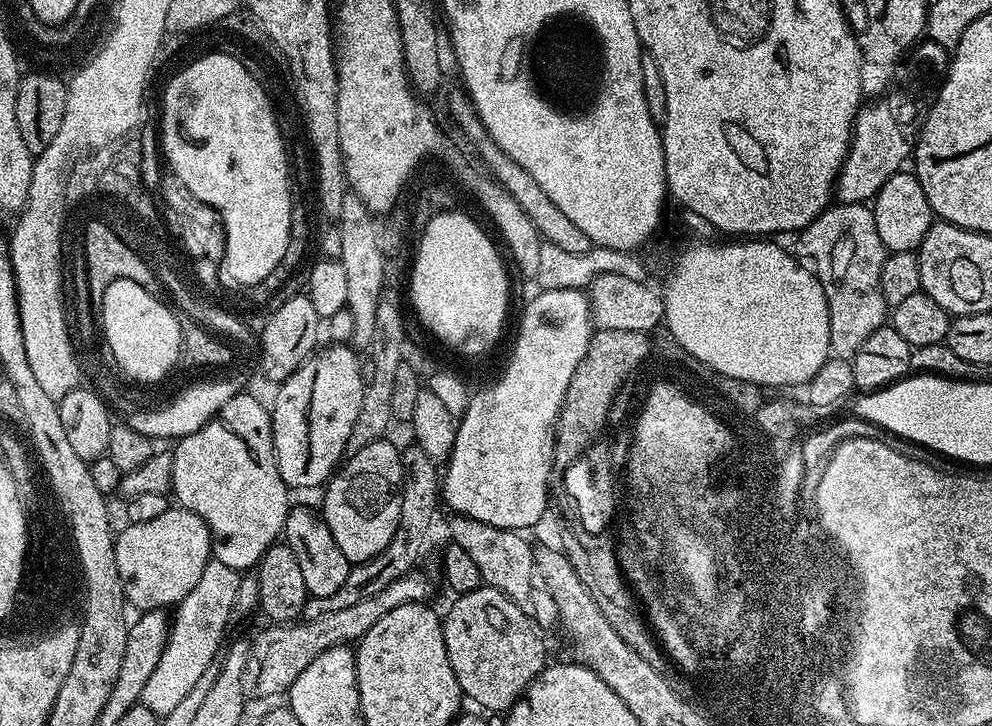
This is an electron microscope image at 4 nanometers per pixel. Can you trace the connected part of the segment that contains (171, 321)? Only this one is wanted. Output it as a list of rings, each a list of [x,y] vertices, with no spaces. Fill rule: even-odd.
[[[116,280],[108,285],[104,308],[112,348],[118,349],[116,367],[123,375],[125,372],[132,380],[156,384],[167,372],[169,375],[175,369],[178,358],[178,326],[182,320],[160,296],[136,282]]]

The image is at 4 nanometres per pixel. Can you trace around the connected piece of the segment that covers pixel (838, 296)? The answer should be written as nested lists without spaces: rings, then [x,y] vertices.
[[[833,203],[814,222],[801,228],[795,240],[795,255],[801,261],[810,262],[812,273],[816,275],[816,280],[826,294],[830,314],[830,346],[828,347],[830,356],[851,362],[854,354],[858,354],[862,342],[866,342],[866,338],[870,338],[874,330],[885,327],[886,317],[890,312],[888,303],[882,298],[882,262],[886,249],[882,238],[878,238],[878,226],[874,226],[871,207],[867,203]]]

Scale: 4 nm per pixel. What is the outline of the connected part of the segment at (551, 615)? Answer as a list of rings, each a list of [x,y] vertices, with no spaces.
[[[453,515],[448,524],[448,540],[462,546],[470,559],[478,566],[481,581],[487,587],[498,590],[510,598],[523,612],[529,616],[541,629],[556,628],[558,617],[554,598],[550,598],[548,589],[538,579],[538,556],[523,540],[519,531],[510,528],[490,526],[486,522],[478,522],[474,518]]]

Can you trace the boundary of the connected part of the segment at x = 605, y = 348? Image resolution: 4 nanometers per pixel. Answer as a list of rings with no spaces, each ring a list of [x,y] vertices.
[[[596,330],[588,344],[570,386],[566,386],[566,398],[556,419],[556,441],[552,447],[552,471],[563,474],[575,460],[579,459],[605,431],[612,404],[620,396],[628,375],[640,368],[640,363],[650,356],[650,336],[647,332],[634,330]]]

